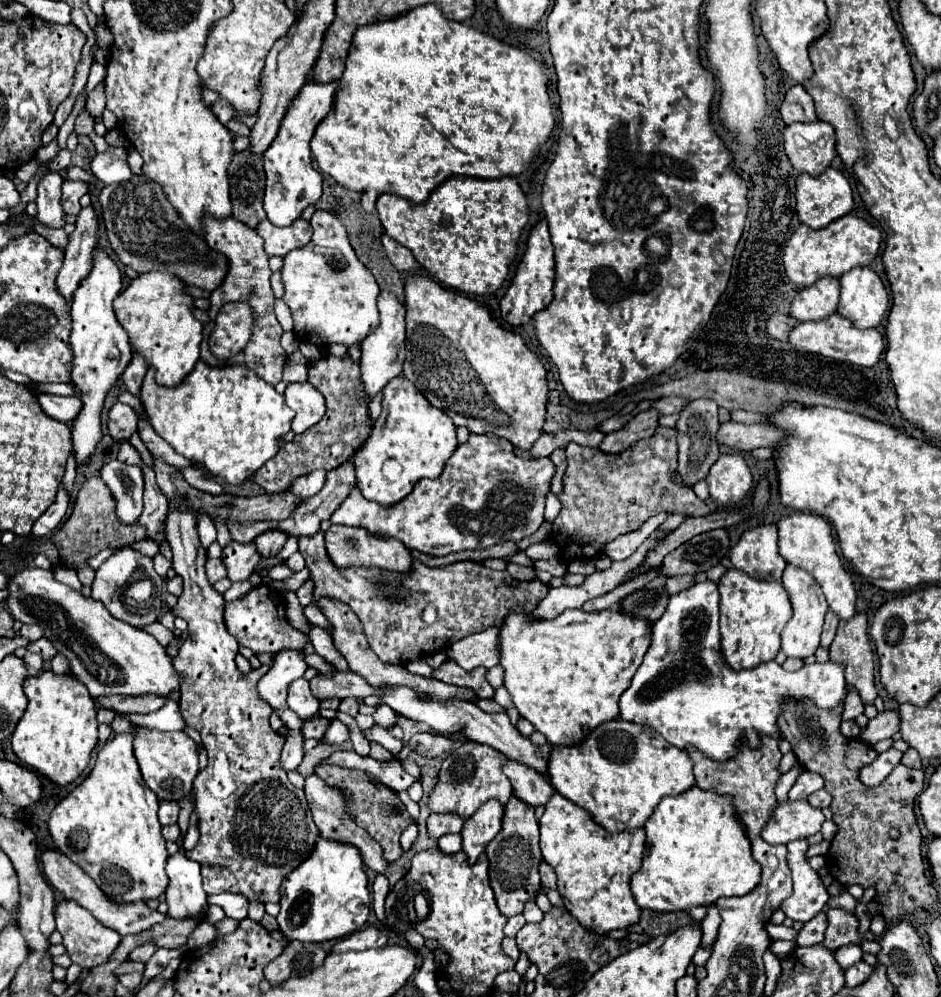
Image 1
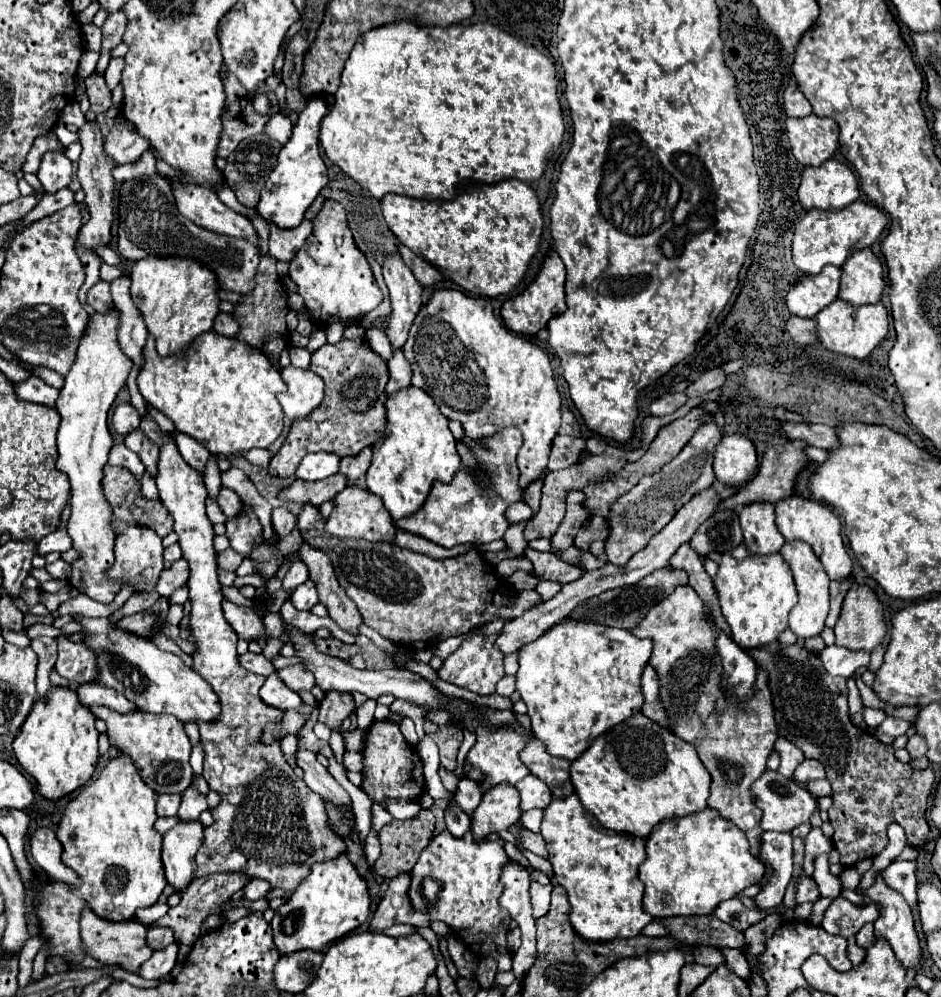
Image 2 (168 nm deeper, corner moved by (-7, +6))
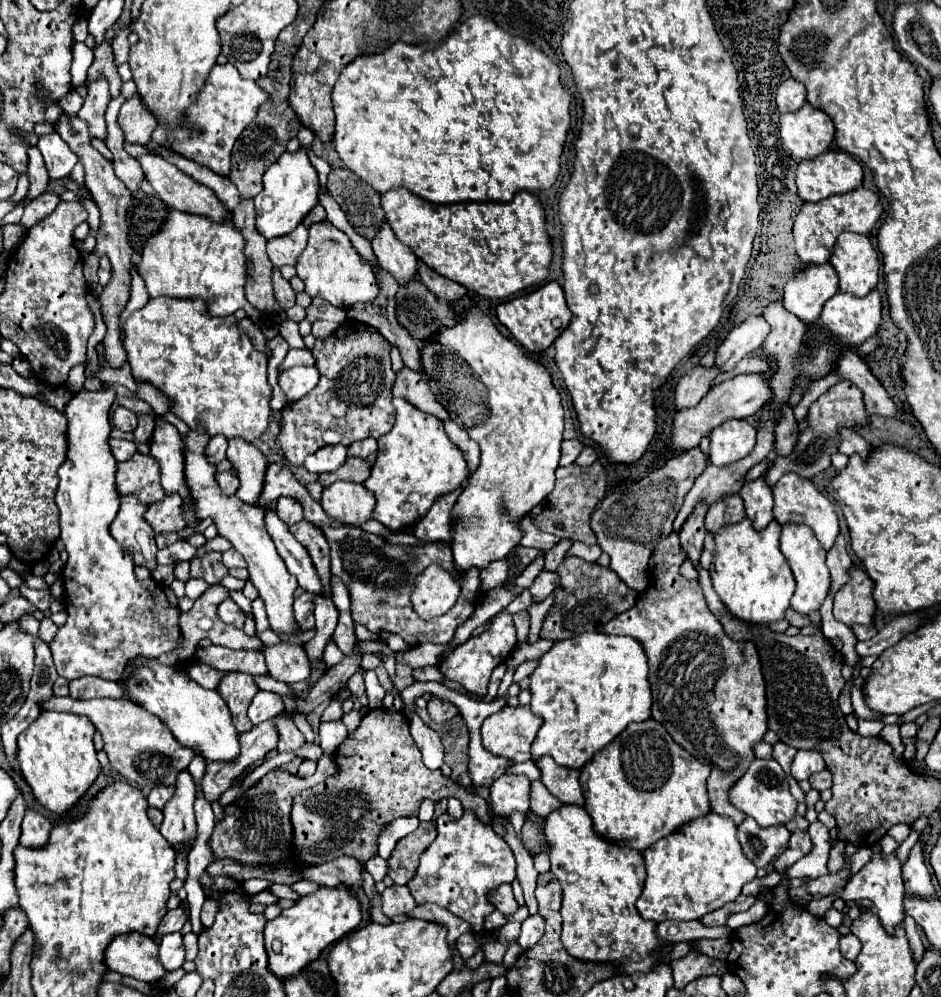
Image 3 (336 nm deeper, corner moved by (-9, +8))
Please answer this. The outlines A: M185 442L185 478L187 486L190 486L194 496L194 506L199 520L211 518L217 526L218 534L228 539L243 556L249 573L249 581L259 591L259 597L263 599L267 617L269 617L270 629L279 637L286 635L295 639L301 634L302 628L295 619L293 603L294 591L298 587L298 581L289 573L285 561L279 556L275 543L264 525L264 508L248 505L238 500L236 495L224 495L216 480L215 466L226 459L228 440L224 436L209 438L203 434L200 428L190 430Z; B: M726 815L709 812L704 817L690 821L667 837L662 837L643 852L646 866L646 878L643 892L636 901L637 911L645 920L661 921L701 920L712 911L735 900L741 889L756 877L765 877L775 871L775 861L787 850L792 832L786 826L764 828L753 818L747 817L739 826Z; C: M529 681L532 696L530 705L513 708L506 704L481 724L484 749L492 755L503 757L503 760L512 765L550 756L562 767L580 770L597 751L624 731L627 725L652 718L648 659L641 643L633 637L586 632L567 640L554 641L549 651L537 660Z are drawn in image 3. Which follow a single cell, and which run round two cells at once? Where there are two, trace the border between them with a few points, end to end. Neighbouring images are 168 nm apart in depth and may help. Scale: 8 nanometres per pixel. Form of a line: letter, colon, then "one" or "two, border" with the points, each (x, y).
A: two, border (210, 438), (205, 446), (205, 457), (214, 466)
B: two, border (738, 826), (736, 832), (738, 843), (742, 852), (754, 865), (757, 876)
C: two, border (530, 705), (530, 710), (541, 720), (530, 745), (531, 758)

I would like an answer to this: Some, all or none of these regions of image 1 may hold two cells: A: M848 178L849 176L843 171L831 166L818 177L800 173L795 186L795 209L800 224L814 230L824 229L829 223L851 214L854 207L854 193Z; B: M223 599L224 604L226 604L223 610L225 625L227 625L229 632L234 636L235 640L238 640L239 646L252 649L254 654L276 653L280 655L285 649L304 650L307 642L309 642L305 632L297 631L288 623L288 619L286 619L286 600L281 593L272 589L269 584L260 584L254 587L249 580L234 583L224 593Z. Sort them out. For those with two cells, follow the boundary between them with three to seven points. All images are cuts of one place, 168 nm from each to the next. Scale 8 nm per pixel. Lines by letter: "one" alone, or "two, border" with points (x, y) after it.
A: one
B: two, border (253, 586), (243, 595), (226, 604)

